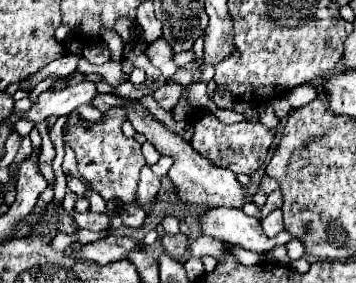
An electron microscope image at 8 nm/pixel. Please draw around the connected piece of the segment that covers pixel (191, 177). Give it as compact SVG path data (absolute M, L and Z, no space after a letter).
M97 94L91 102L91 106L95 106L101 112L107 112L111 108L125 108L127 110L127 120L133 124L133 128L143 134L147 138L147 142L151 142L159 154L167 154L173 156L174 163L169 169L168 176L173 180L173 184L179 190L179 198L185 204L203 204L203 206L231 206L231 208L241 208L245 204L245 190L243 186L237 182L235 174L229 172L227 168L217 168L213 164L209 164L209 160L205 160L189 142L185 142L179 134L167 130L157 118L153 118L153 114L139 102L139 100L131 100L127 102L125 98L117 96L117 94Z

